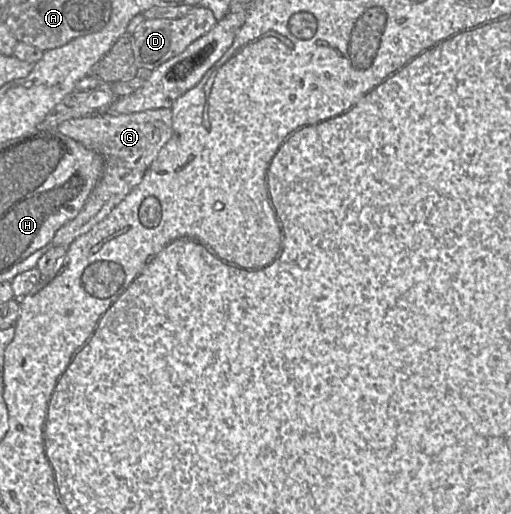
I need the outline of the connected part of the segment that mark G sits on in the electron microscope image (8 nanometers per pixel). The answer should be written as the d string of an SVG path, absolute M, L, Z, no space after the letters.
M171 108L146 110L133 114L102 114L95 117L70 119L57 128L61 134L83 144L103 159L103 173L78 215L55 234L52 247L69 245L79 236L90 231L136 187L172 135Z

